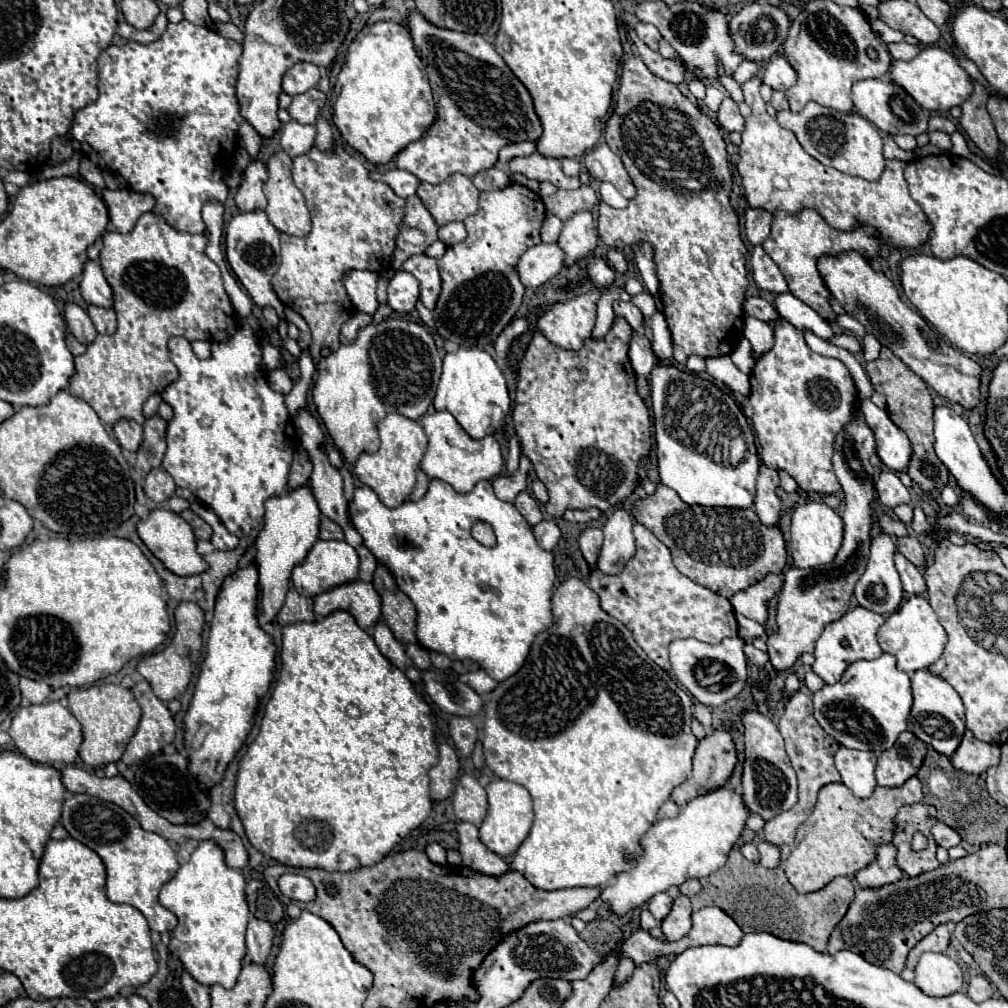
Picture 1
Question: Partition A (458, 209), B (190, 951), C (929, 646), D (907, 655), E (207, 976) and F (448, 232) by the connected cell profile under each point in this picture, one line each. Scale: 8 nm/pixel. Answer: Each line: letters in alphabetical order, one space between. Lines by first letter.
A
B E
C D
F

